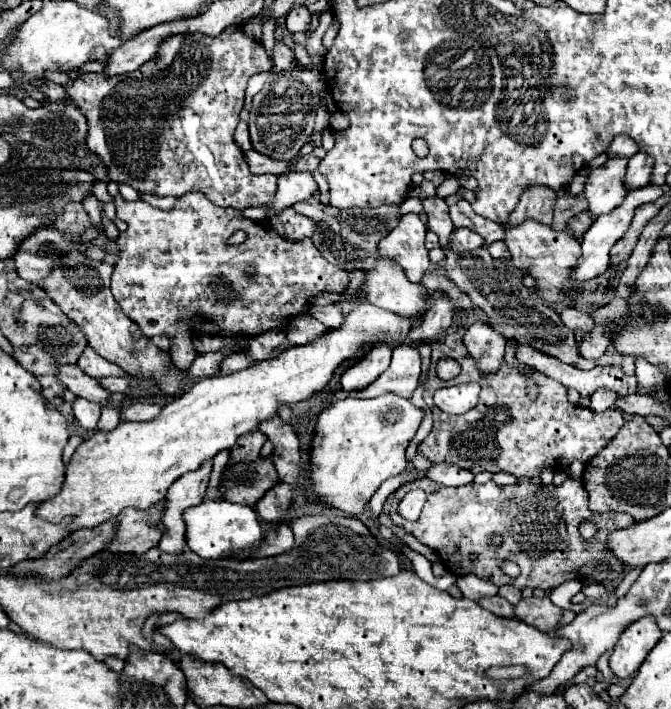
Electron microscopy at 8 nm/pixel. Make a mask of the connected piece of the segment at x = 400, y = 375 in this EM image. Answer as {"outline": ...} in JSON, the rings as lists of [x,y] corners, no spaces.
{"outline":[[[398,344],[398,346],[394,346],[390,366],[384,370],[384,374],[380,374],[380,378],[376,378],[376,382],[372,382],[370,386],[356,390],[356,392],[338,390],[328,402],[302,412],[302,420],[318,416],[324,408],[328,408],[332,402],[336,402],[340,398],[376,398],[386,392],[398,394],[402,398],[410,398],[412,392],[416,390],[418,378],[420,378],[420,354],[418,354],[416,346]]]}

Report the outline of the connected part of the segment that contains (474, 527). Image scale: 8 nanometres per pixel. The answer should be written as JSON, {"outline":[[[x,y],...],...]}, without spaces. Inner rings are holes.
{"outline":[[[420,478],[410,484],[400,486],[394,494],[388,496],[384,504],[384,512],[392,518],[394,524],[402,526],[406,532],[416,536],[422,544],[430,546],[444,566],[448,566],[448,572],[454,576],[464,574],[476,574],[478,578],[490,580],[496,586],[514,584],[518,588],[530,586],[530,588],[542,588],[542,590],[554,590],[566,580],[584,580],[588,576],[600,580],[614,580],[624,576],[624,564],[618,562],[610,554],[610,562],[606,566],[596,568],[594,556],[596,556],[596,540],[600,542],[600,550],[606,550],[606,536],[610,534],[608,528],[612,528],[612,522],[616,522],[616,528],[628,528],[634,520],[630,514],[594,514],[588,510],[588,496],[578,480],[564,480],[560,486],[556,484],[542,484],[540,478],[522,478],[520,482],[512,486],[498,486],[492,480],[486,484],[466,484],[458,488],[442,486],[430,478]],[[420,488],[426,492],[426,504],[422,508],[422,514],[416,522],[410,522],[400,516],[398,504],[400,500],[412,490]],[[584,518],[590,518],[598,524],[598,536],[592,540],[586,540],[586,552],[588,558],[584,564],[556,564],[556,540],[584,540],[578,534],[578,526]],[[500,534],[502,544],[494,546],[492,536]],[[470,554],[476,554],[478,560],[472,562]],[[512,560],[520,566],[520,576],[510,578],[502,572],[500,562]]]}

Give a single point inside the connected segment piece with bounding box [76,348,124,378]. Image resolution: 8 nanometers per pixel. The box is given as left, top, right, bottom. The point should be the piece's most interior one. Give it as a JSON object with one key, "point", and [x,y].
{"point":[90,363]}

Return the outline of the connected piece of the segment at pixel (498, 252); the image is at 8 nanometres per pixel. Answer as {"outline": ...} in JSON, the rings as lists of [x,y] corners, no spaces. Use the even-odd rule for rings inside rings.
{"outline":[[[494,242],[494,244],[488,248],[488,252],[490,252],[490,256],[492,256],[494,260],[510,260],[510,254],[508,254],[508,248],[506,248],[504,242]]]}

